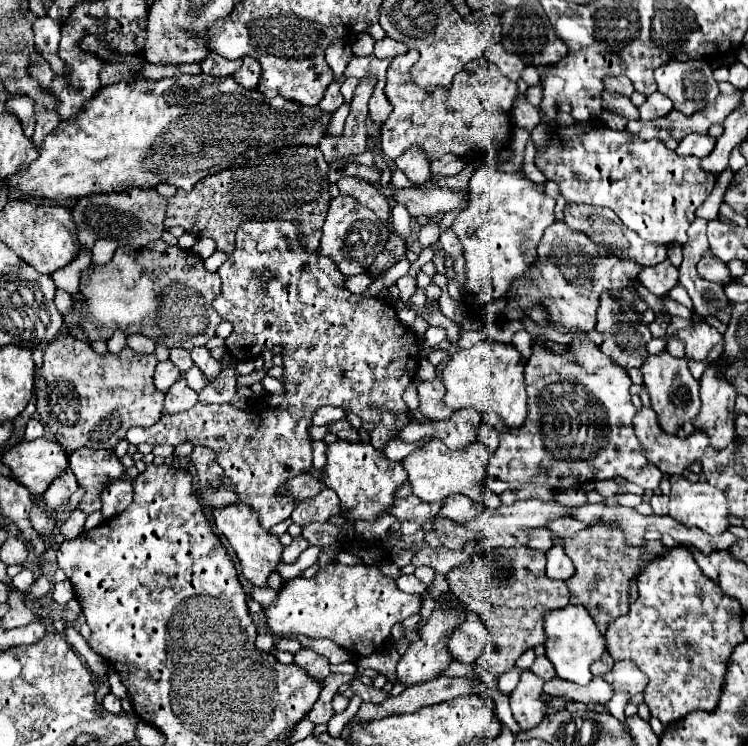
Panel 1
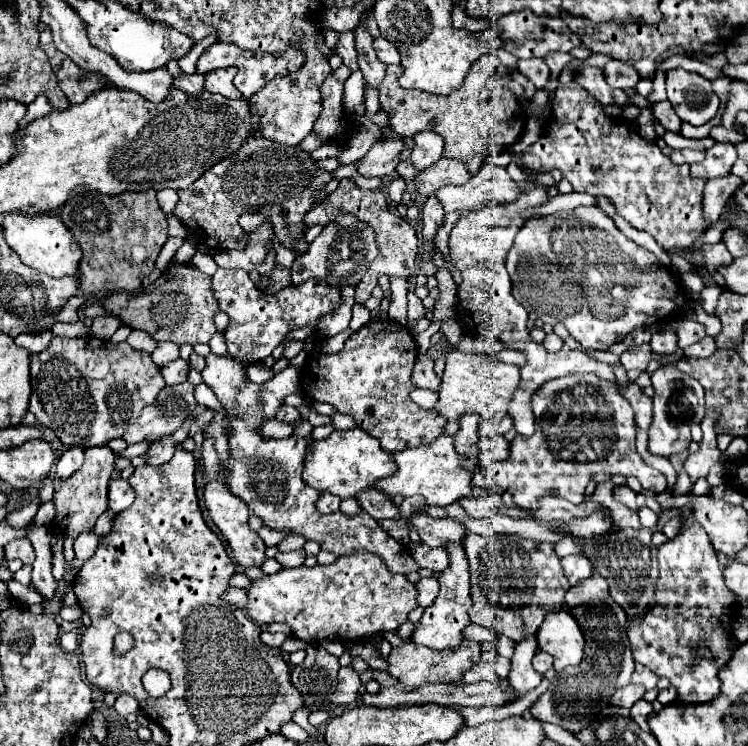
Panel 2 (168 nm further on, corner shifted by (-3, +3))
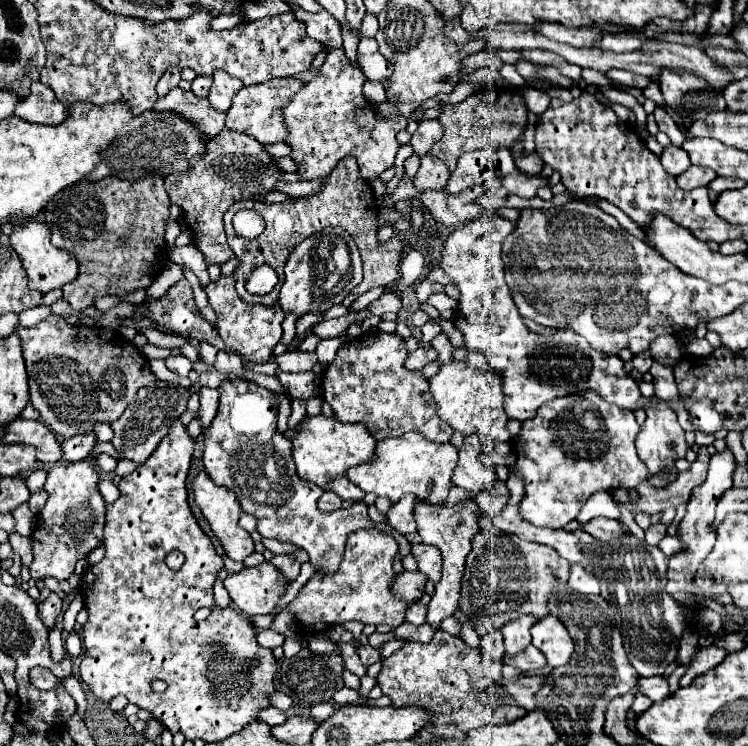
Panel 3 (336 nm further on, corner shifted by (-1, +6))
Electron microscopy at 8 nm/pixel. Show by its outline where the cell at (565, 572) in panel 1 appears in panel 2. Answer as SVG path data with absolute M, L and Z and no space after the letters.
M567 555L561 559L561 565L571 585L577 585L577 581L583 581L591 575L591 561L583 555Z

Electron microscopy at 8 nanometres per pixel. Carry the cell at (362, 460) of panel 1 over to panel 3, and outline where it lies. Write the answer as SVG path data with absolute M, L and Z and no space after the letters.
M319 414L319 416L305 416L299 422L297 436L291 440L291 444L293 444L291 454L299 478L313 482L325 490L331 478L345 476L345 470L349 470L351 466L371 462L377 442L375 438L371 438L371 434L367 434L367 428L363 424L343 424L333 416L327 418Z

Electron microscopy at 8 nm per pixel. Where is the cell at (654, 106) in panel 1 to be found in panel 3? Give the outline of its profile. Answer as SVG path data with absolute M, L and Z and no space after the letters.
M657 108L655 110L655 120L659 124L659 130L669 136L669 140L671 140L673 146L681 146L685 142L685 134L681 132L681 126L665 110Z

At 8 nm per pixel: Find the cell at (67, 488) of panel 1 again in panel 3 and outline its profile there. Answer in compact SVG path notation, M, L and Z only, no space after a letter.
M95 432L81 434L81 436L71 436L71 438L63 440L63 458L65 458L67 462L83 460L83 458L87 458L87 454L93 450L95 442L97 442Z

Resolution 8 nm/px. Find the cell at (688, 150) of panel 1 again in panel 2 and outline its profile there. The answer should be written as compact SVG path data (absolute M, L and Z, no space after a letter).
M683 149L683 151L673 151L669 155L675 163L697 163L697 161L703 161L705 157L705 151L693 151L693 149Z

